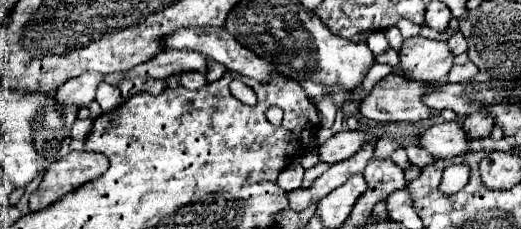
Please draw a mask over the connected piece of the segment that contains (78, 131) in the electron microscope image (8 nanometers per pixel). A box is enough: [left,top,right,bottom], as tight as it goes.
[70,118,92,140]

